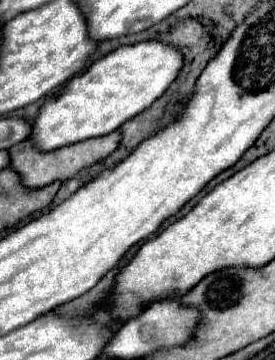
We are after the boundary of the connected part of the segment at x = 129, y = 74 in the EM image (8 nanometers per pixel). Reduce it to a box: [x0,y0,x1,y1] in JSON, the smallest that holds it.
[31,40,181,150]

